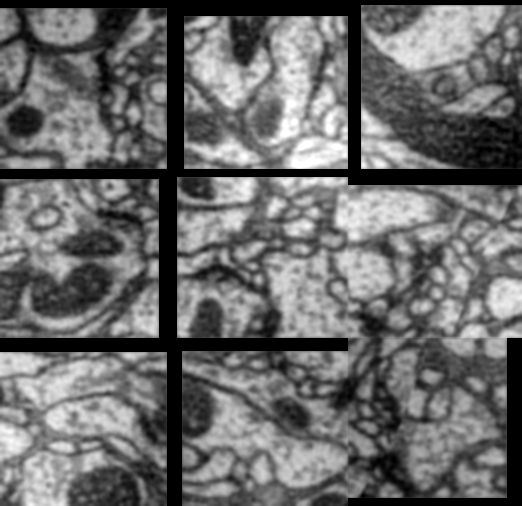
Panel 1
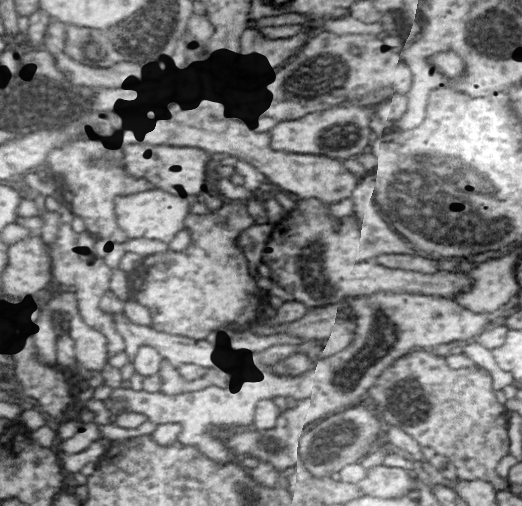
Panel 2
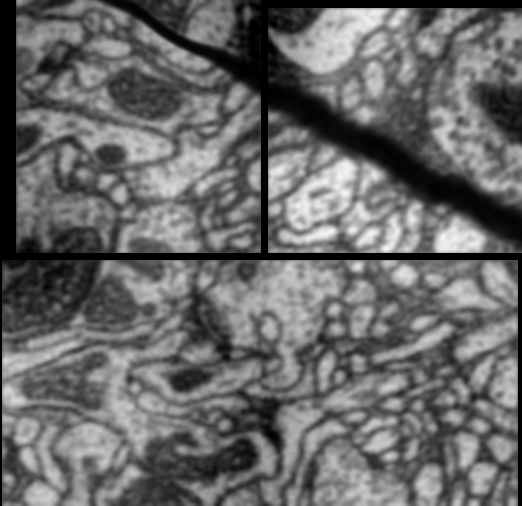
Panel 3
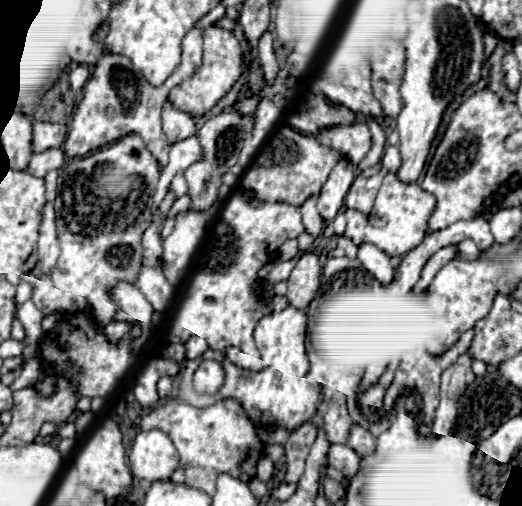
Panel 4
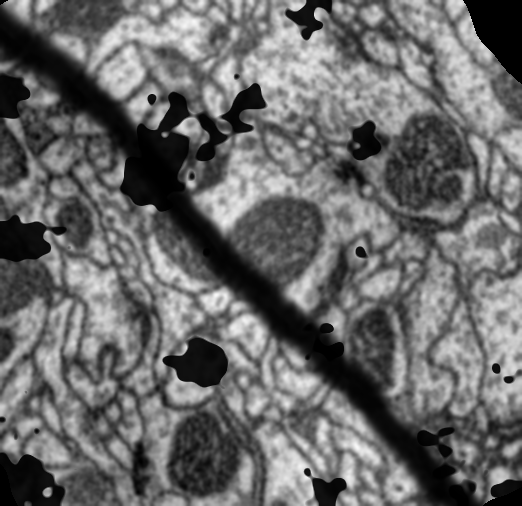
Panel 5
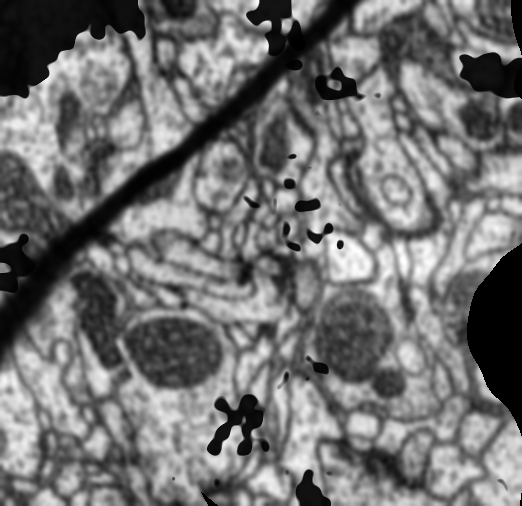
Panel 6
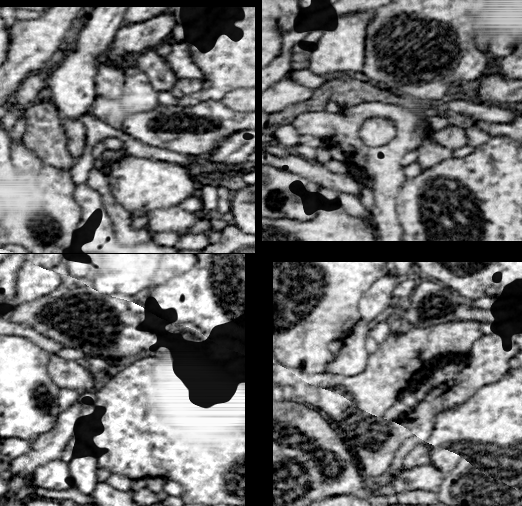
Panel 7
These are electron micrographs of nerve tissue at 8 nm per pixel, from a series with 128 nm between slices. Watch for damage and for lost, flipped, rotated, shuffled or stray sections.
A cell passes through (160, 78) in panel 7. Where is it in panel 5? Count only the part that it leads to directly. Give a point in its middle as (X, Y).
(112, 319)

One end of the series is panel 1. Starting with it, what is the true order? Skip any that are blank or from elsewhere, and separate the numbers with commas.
1, 2, 3, 4, 5, 6, 7

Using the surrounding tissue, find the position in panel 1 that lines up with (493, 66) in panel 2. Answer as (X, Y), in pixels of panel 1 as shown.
(24, 149)

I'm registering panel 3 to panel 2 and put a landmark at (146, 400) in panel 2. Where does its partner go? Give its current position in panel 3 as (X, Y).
(329, 401)

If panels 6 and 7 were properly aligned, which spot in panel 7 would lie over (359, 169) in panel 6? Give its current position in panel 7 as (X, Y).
(236, 74)

